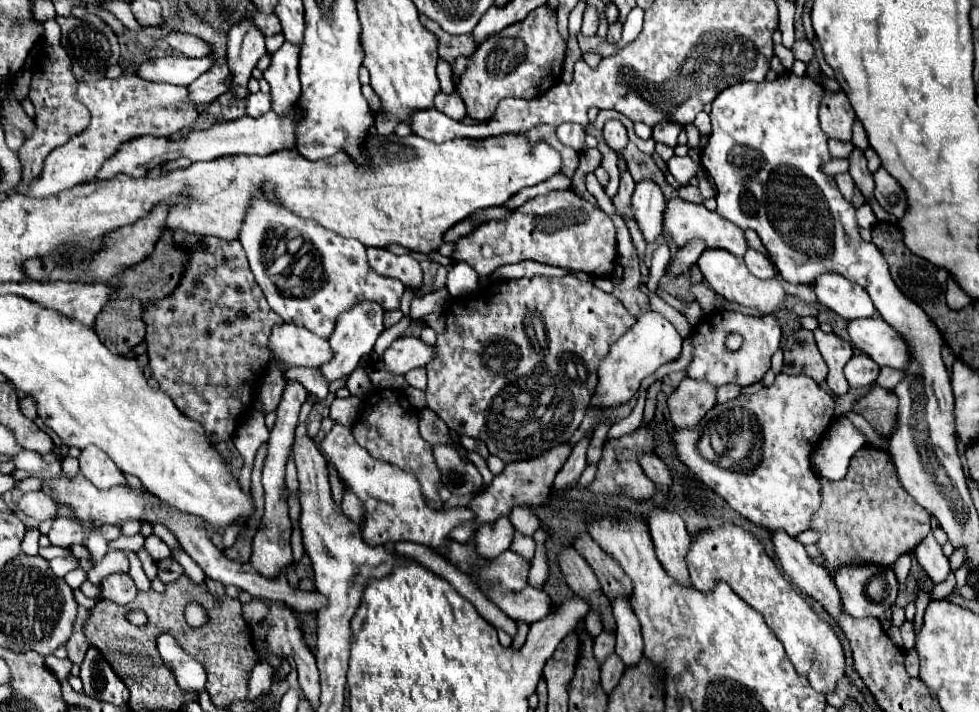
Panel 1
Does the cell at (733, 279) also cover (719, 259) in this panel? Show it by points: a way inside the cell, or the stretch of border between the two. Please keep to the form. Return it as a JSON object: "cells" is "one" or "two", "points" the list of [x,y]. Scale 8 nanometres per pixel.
{"cells":"one","points":[[723,270]]}

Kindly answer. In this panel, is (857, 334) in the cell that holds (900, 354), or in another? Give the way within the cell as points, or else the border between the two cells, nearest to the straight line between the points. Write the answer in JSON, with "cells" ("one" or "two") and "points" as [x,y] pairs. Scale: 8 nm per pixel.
{"cells":"one","points":[[881,343]]}

